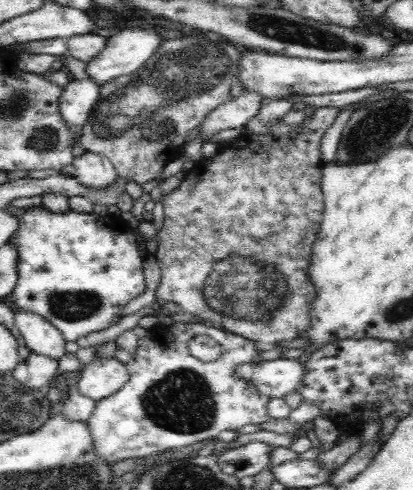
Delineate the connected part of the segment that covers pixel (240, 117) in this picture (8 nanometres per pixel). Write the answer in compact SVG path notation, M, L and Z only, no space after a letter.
M243 90L238 97L219 105L201 121L200 136L204 142L209 142L213 134L221 130L245 126L259 112L262 99L262 94L254 90Z

